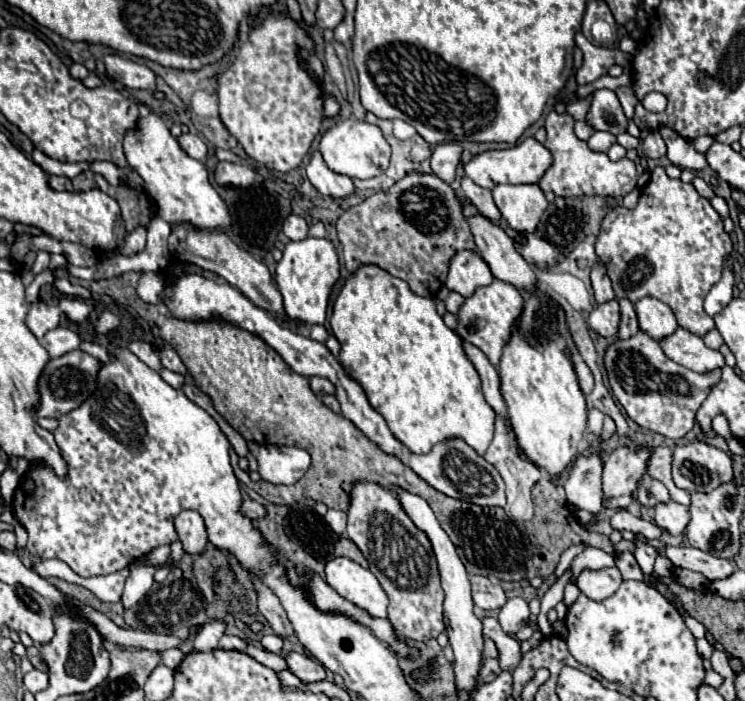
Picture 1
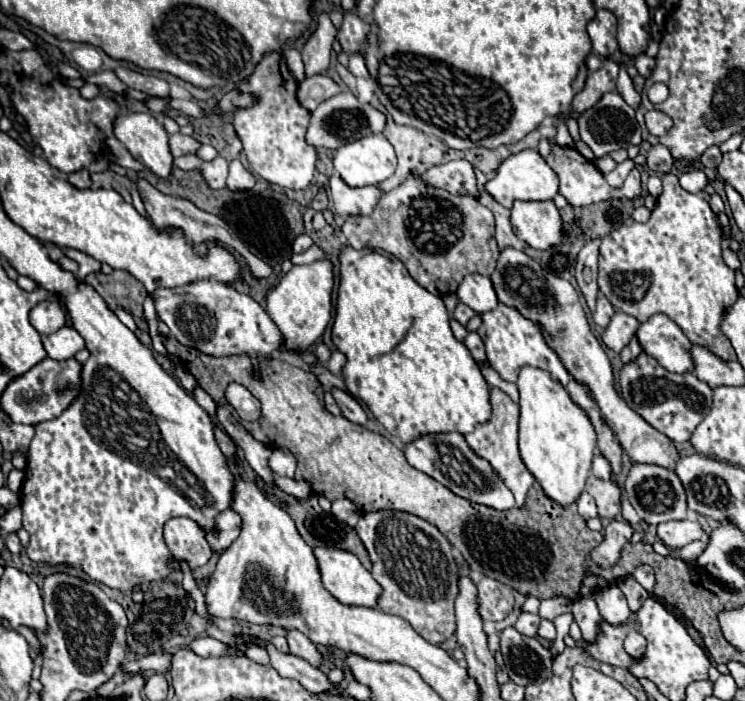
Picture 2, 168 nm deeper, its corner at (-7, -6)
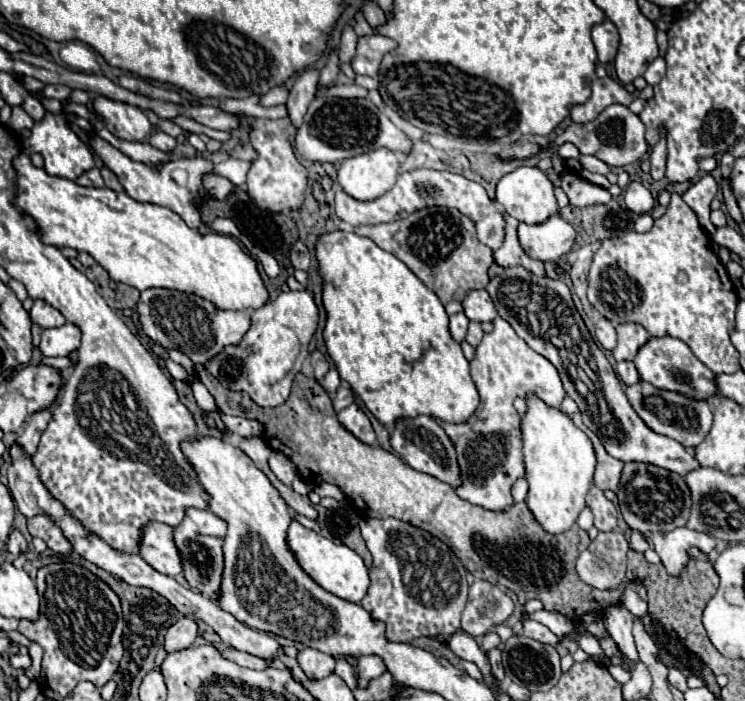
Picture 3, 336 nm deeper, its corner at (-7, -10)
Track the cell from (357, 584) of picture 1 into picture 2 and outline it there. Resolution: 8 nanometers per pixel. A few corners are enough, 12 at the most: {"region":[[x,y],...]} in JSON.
{"region":[[319,548],[323,586],[341,604],[377,606],[381,586],[357,556]]}

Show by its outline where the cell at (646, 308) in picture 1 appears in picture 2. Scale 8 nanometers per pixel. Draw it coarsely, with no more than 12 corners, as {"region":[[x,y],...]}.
{"region":[[665,314],[637,330],[643,352],[669,372],[691,372],[691,342]]}

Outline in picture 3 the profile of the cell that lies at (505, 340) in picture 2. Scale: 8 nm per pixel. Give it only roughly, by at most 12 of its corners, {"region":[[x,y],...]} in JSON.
{"region":[[503,320],[475,348],[469,420],[437,420],[457,450],[457,496],[513,504],[525,476],[517,396],[559,408],[555,366]]}

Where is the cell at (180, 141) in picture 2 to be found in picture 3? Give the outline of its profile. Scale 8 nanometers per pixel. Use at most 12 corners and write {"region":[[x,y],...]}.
{"region":[[165,132],[149,138],[149,144],[157,150],[173,150],[177,142]]}

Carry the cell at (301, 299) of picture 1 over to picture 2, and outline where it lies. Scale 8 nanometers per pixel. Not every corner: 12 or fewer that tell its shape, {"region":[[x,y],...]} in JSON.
{"region":[[329,258],[293,266],[267,294],[285,348],[305,350],[331,320]]}

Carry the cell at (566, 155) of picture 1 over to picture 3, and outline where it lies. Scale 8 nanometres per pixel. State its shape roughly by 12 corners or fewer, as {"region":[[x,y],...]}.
{"region":[[569,170],[547,176],[573,206],[607,204],[611,194]]}

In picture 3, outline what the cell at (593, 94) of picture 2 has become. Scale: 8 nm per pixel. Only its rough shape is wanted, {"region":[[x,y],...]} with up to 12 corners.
{"region":[[609,76],[593,82],[591,98],[573,106],[577,124],[597,118],[611,104],[629,106],[633,96]]}

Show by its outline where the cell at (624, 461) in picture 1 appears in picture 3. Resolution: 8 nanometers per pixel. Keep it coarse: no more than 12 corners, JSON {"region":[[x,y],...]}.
{"region":[[597,486],[585,496],[599,532],[617,526],[617,508]]}

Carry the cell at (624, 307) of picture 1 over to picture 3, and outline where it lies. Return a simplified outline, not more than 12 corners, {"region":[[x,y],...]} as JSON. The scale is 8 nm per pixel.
{"region":[[619,362],[615,368],[623,384],[637,384],[639,374],[633,362]]}

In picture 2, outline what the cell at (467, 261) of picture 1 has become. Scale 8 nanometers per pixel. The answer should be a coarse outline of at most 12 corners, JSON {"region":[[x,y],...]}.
{"region":[[467,274],[457,296],[477,314],[497,308],[491,278]]}

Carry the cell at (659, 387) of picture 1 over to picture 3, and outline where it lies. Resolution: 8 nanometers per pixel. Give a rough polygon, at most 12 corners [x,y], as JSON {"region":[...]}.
{"region":[[647,382],[625,390],[657,434],[699,446],[711,430],[705,400],[681,398]]}

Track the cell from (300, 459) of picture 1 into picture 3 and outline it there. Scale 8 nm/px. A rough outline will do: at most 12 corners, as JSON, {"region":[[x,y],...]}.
{"region":[[271,452],[269,468],[287,486],[297,476],[295,464],[283,452]]}

